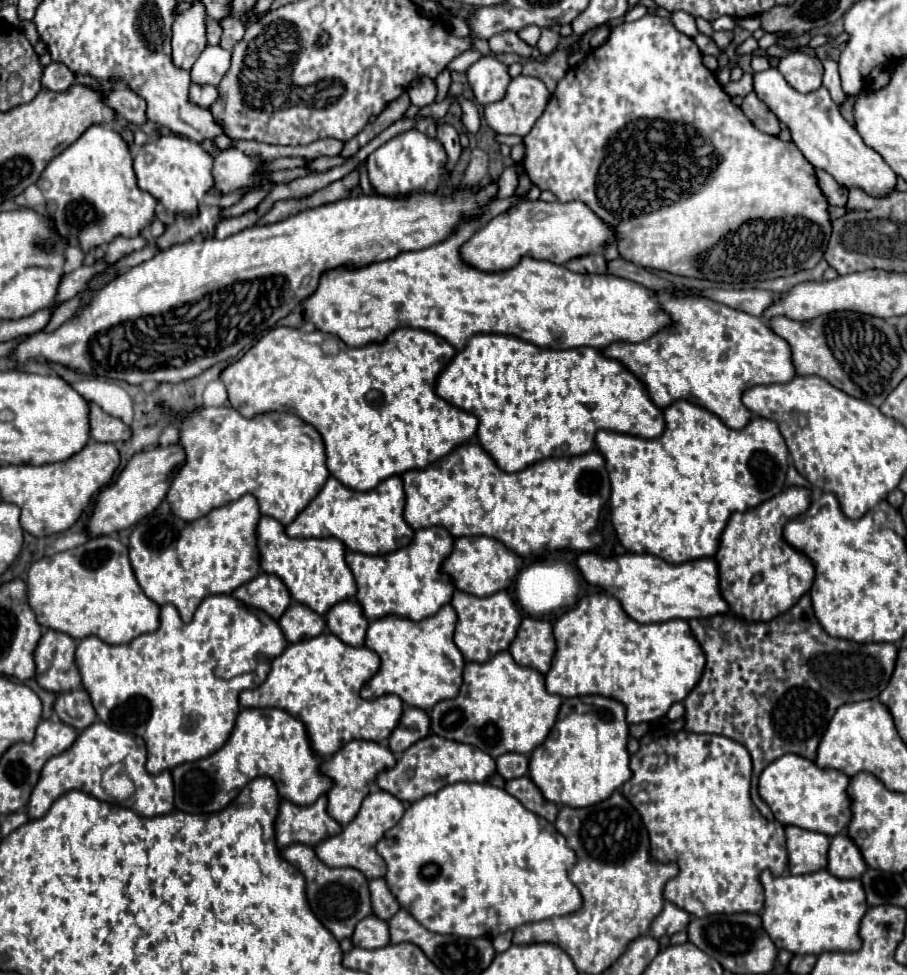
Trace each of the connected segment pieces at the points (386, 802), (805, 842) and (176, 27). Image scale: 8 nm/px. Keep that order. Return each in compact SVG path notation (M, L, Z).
M377 791L377 793L369 793L363 799L363 805L357 813L357 817L343 827L343 831L335 837L325 839L323 843L319 843L315 847L317 857L329 865L329 867L355 867L359 869L367 879L377 879L377 877L385 877L387 865L383 863L383 857L375 851L375 843L383 837L383 833L387 829L391 829L401 817L403 817L405 805L403 801L399 801L397 797L393 797L387 791Z
M785 827L787 851L789 851L789 871L793 875L815 873L827 867L829 837L823 833L807 831L801 827Z
M193 3L191 9L181 11L173 23L173 63L181 69L191 69L201 51L207 47L205 39L207 15L201 3Z

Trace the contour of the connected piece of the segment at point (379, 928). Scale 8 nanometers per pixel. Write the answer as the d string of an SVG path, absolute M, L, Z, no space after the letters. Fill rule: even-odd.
M369 915L363 921L359 921L351 939L353 939L353 945L363 949L385 947L389 943L389 923L375 915Z

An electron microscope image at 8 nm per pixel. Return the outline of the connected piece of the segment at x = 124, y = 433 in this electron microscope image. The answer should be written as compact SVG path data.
M91 403L91 437L101 443L117 443L131 439L131 427L121 419L107 415L99 405Z

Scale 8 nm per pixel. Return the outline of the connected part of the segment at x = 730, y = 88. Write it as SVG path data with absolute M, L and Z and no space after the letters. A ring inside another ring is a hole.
M745 73L737 83L731 81L729 85L725 85L725 91L727 91L731 97L737 97L737 95L745 97L747 93L753 91L753 77L751 77L749 73Z

